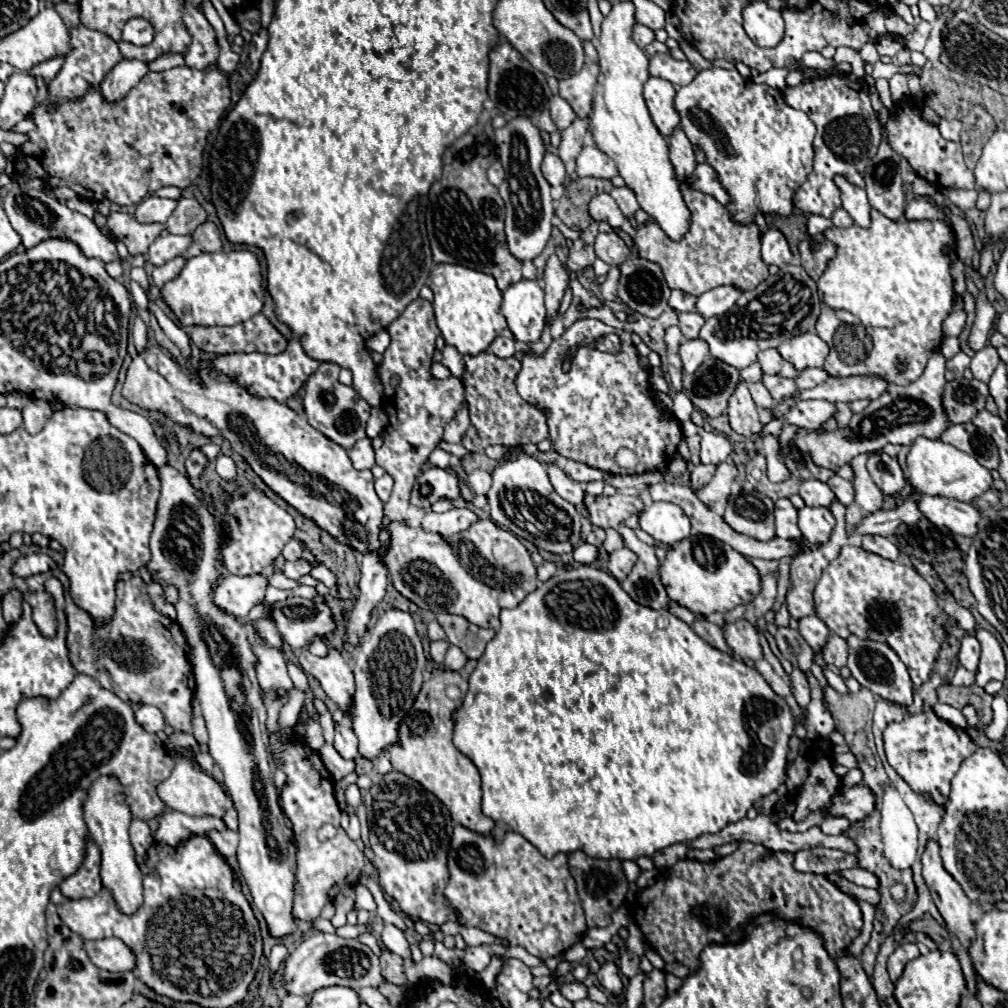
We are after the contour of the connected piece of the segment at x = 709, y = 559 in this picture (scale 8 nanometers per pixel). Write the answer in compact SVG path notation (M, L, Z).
M692 535L668 549L666 559L660 563L660 579L668 597L694 615L710 615L714 611L726 613L740 603L748 603L748 599L760 591L756 567L726 543L708 539L706 535Z

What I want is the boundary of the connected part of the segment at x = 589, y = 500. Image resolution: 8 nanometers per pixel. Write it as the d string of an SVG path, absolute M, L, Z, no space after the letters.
M612 495L612 497L586 497L586 507L590 513L590 523L602 529L616 527L632 513L642 511L642 501L630 495Z

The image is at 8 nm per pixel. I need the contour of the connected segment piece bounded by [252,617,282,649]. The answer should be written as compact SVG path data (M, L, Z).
M264 617L264 619L254 621L254 623L252 623L252 627L254 627L256 631L260 631L260 637L262 637L270 647L280 649L280 645L282 645L282 637L280 637L280 633L276 631L274 621L272 621L270 617Z

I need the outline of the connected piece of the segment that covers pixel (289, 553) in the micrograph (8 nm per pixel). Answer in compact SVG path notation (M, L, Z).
M290 539L290 541L286 543L282 555L284 555L286 561L298 561L300 555L302 555L302 545L300 545L296 539Z

